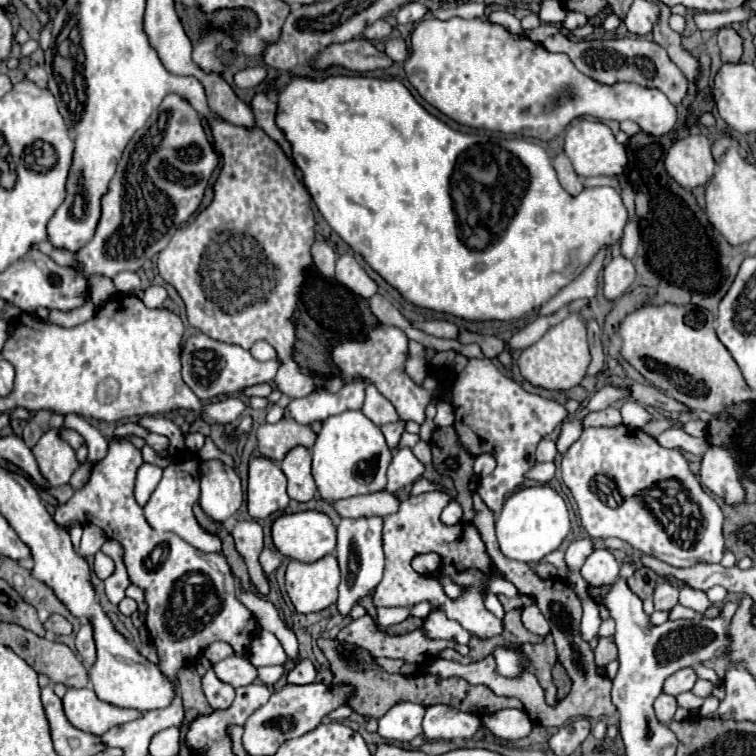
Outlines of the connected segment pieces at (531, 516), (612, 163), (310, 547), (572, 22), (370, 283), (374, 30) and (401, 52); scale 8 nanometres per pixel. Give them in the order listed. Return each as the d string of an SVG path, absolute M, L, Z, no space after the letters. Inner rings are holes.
M532 485L520 491L514 491L502 513L496 519L496 537L502 553L508 559L518 561L538 561L550 551L556 551L570 531L570 515L564 499L550 485Z
M589 116L574 119L566 128L564 139L564 153L570 157L576 173L580 177L594 177L594 175L620 175L626 167L626 149L614 139L614 133L608 125L594 121Z
M300 511L292 515L280 515L272 523L272 541L284 557L312 563L336 549L336 527L326 513L318 513L318 511Z
M570 11L568 15L566 15L566 19L564 19L564 27L566 29L578 29L578 27L582 27L582 25L586 25L588 23L588 19L582 15L582 13L576 13L576 11Z
M342 255L336 261L336 281L364 299L370 299L378 293L376 281L368 277L368 273L358 265L354 255Z
M378 19L378 21L372 23L368 29L364 29L364 37L366 37L368 41L374 41L374 39L386 39L390 33L392 33L392 25L386 23L384 19Z
M390 37L386 41L386 55L394 61L404 61L408 57L408 47L404 43L404 39L396 39L396 37Z

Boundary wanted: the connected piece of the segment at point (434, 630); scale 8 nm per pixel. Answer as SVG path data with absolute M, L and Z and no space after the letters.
M432 611L424 619L424 629L432 639L454 639L462 645L468 645L470 641L470 633L460 623L450 621L442 611Z

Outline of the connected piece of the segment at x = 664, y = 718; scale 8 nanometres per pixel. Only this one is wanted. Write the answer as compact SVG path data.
M662 693L656 703L654 703L654 709L656 709L656 717L660 719L660 723L670 723L674 713L676 713L676 697L674 695L668 695L668 693Z

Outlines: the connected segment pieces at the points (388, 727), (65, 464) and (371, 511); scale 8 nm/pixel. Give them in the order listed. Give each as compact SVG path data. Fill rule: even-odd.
M394 705L384 717L378 719L378 733L386 739L408 743L422 733L422 705Z
M62 427L46 431L32 447L32 453L42 477L52 487L68 483L72 473L80 467L74 447L70 447L70 443L62 439Z
M382 489L366 495L356 495L344 501L336 501L334 509L340 517L386 517L390 513L396 513L400 507L398 495Z

